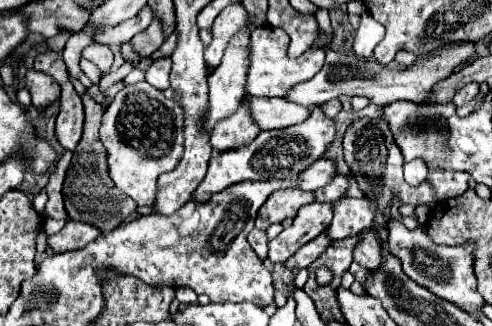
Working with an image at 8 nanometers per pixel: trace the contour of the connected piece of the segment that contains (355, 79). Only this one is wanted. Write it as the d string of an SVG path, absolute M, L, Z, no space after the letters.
M445 43L443 47L439 47L433 55L429 55L427 59L407 67L407 69L393 69L389 65L381 65L375 59L365 59L359 55L343 55L343 53L335 53L331 47L325 47L327 59L323 69L309 81L309 83L301 83L301 87L293 87L293 93L289 93L289 101L301 103L305 107L315 107L321 105L329 99L347 95L359 95L359 97L367 97L369 103L375 105L389 105L395 101L413 101L413 103L425 103L425 99L429 99L429 93L433 89L435 83L447 79L451 73L455 73L459 67L463 67L465 63L473 61L475 57L475 43Z

